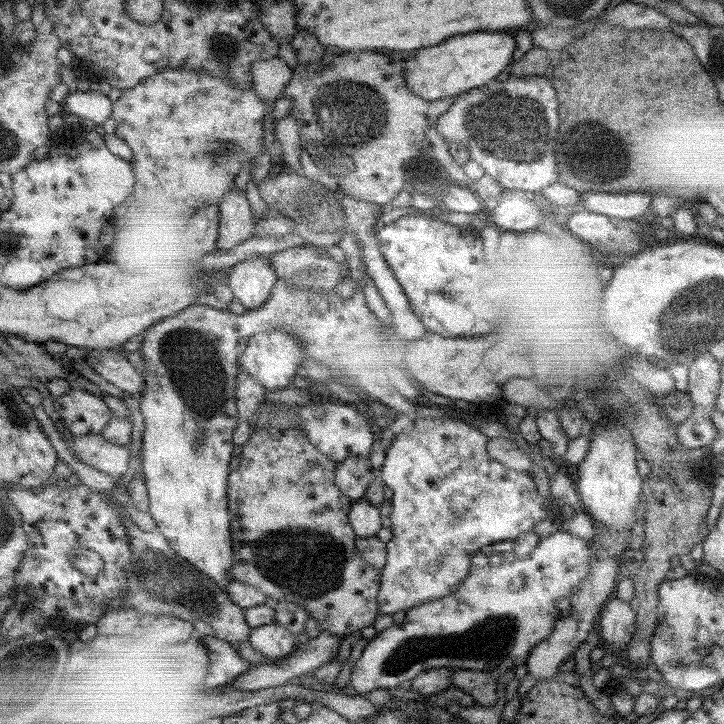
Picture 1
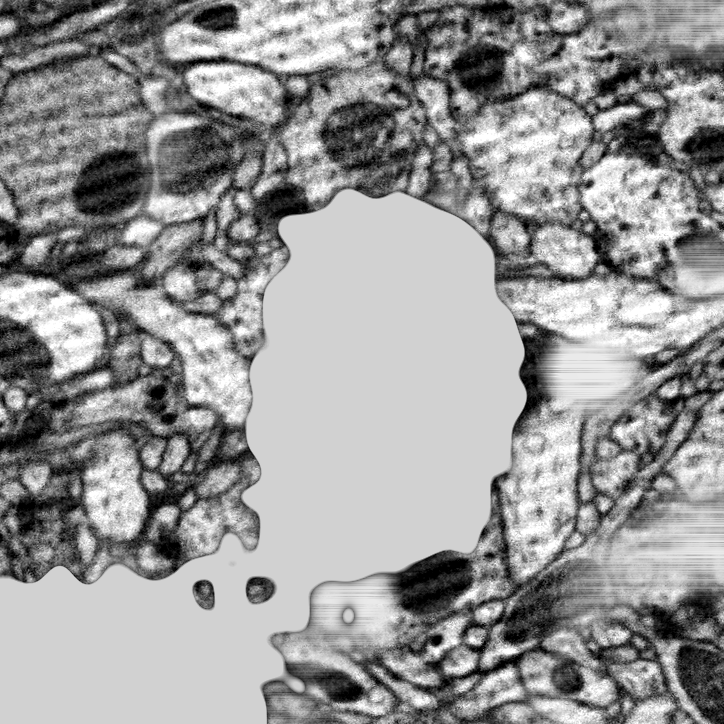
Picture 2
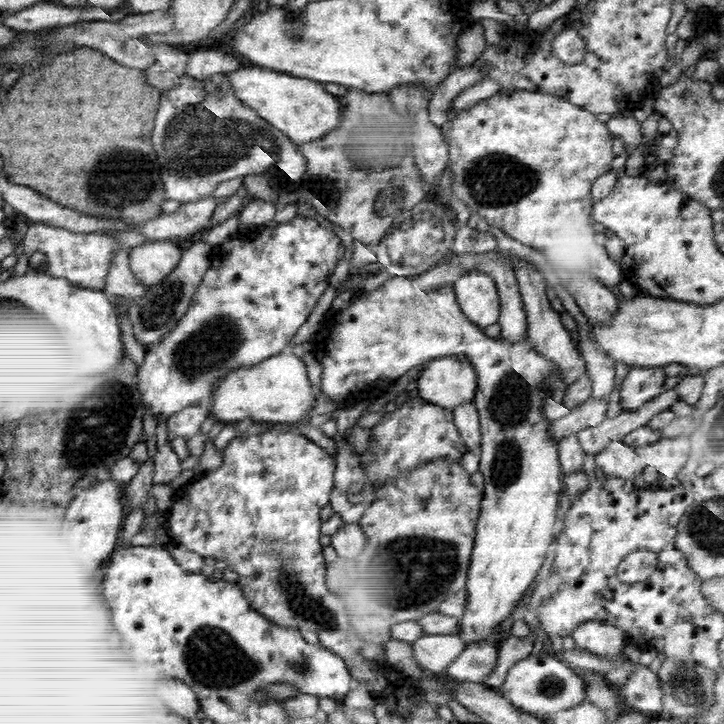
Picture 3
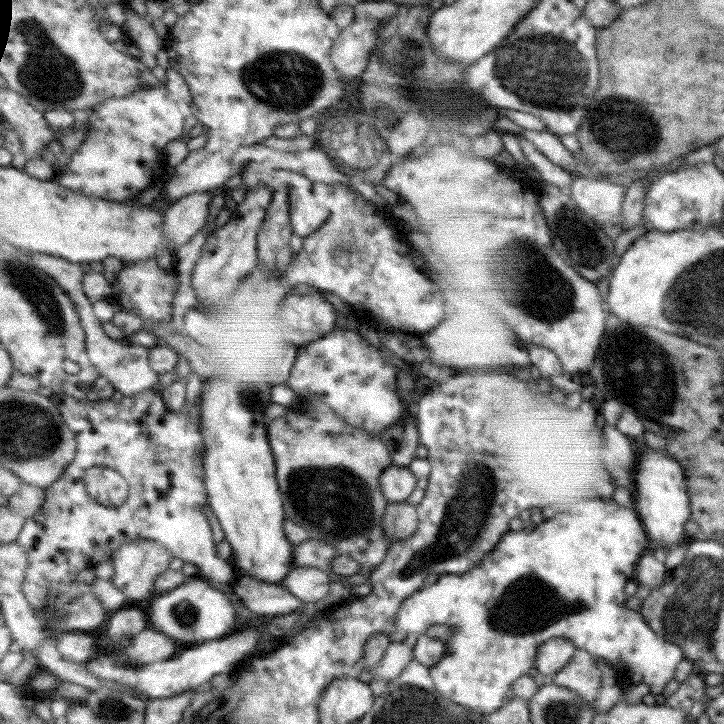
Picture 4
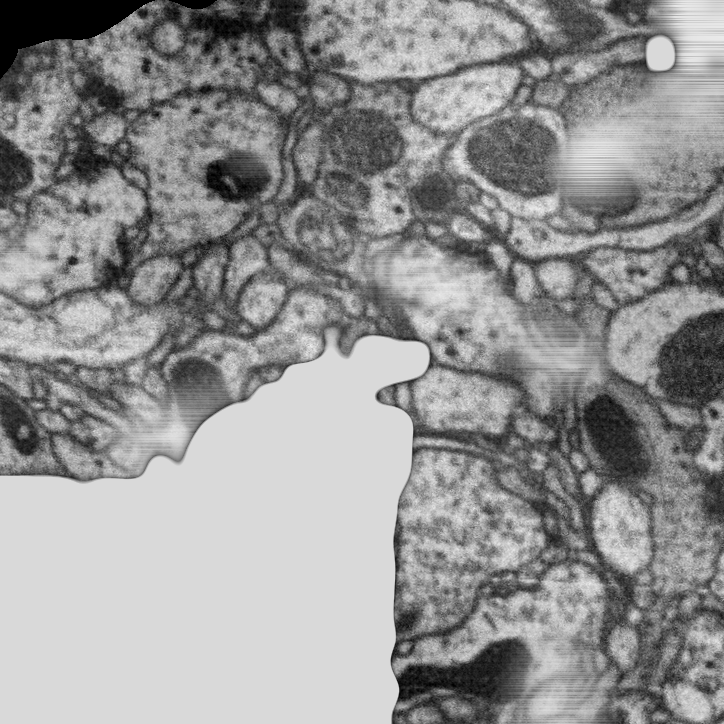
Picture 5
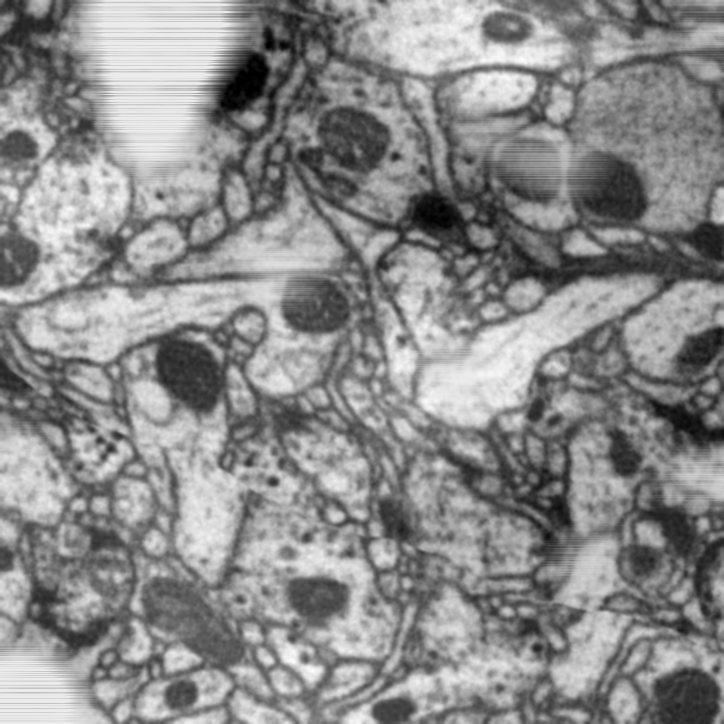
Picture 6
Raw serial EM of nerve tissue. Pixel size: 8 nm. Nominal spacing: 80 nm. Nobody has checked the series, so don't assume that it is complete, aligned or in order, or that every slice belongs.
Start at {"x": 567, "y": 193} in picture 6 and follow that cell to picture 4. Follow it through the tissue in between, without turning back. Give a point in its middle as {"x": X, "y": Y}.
{"x": 549, "y": 67}

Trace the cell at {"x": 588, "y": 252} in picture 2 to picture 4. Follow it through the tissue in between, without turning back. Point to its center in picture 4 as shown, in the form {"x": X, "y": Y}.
{"x": 184, "y": 220}

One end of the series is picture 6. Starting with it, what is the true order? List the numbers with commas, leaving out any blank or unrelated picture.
6, 2, 1, 5, 3, 4

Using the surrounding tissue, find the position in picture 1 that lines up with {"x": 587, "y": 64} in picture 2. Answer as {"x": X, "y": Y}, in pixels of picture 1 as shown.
{"x": 118, "y": 52}

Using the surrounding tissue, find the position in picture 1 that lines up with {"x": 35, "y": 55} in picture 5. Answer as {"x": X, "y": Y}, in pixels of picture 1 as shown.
{"x": 20, "y": 32}

